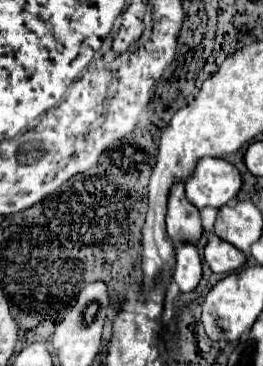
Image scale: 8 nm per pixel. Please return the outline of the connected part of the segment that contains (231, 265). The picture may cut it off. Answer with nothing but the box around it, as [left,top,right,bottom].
[204,235,246,273]

